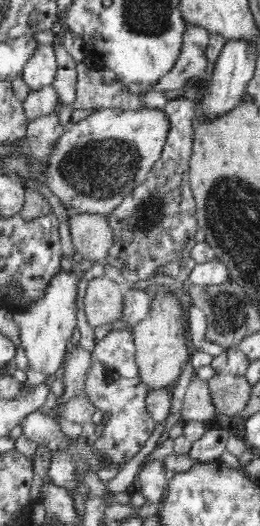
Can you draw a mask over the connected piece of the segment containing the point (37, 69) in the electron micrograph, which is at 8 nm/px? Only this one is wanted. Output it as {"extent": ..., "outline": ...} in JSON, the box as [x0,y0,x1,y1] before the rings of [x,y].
{"extent":[21,45,58,92],"outline":[[[40,45],[37,53],[23,69],[21,77],[31,92],[38,92],[54,83],[58,68],[55,47]]]}

